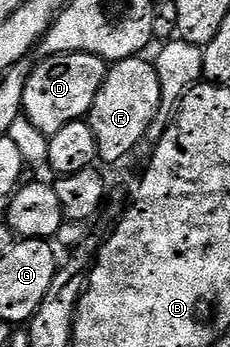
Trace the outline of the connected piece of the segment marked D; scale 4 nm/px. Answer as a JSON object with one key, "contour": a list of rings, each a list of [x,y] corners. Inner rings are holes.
{"contour":[[[73,53],[41,58],[26,81],[23,103],[23,114],[26,119],[28,115],[33,129],[47,137],[58,133],[62,125],[70,125],[70,121],[84,119],[94,105],[98,89],[104,84],[108,68],[109,64],[97,55]]]}

